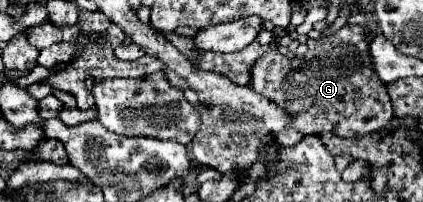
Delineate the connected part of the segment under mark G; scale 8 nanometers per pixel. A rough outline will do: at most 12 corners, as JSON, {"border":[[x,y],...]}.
{"border":[[363,26],[263,54],[251,88],[305,134],[363,138],[395,112]]}

